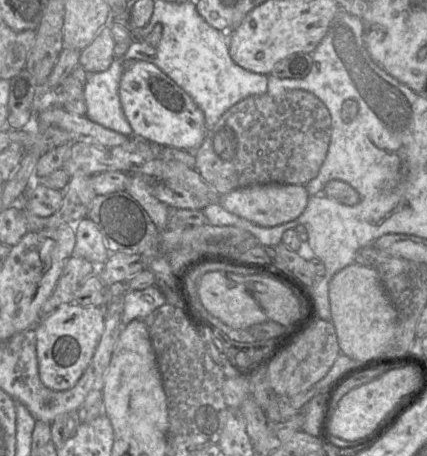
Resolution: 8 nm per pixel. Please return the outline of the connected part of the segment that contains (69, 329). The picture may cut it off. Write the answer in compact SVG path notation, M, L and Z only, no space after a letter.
M61 304L49 315L41 317L33 329L39 378L48 389L64 391L74 387L88 367L104 331L104 316L99 307Z

